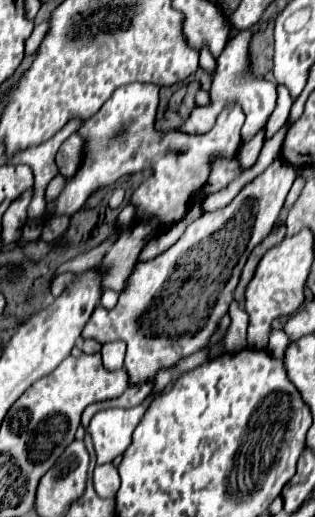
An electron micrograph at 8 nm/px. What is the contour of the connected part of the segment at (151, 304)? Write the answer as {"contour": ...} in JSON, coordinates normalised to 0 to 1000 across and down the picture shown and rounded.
{"contour":[[[873,308],[822,342],[810,342],[790,358],[778,358],[771,369],[721,400],[619,424],[549,478],[537,478],[524,489],[511,489],[492,501],[435,509],[429,516],[435,536],[410,536],[403,559],[384,567],[384,586],[371,586],[365,598],[352,602],[314,590],[314,598],[302,598],[289,621],[263,636],[263,656],[295,652],[314,663],[340,663],[365,656],[397,660],[403,663],[397,718],[410,725],[416,749],[492,737],[505,714],[543,714],[562,706],[568,694],[600,691],[632,675],[651,675],[663,656],[689,640],[702,613],[721,605],[740,582],[740,563],[759,547],[759,532],[790,489],[860,451],[873,427],[886,424],[898,389],[930,350],[937,350],[930,323],[898,308]]]}

